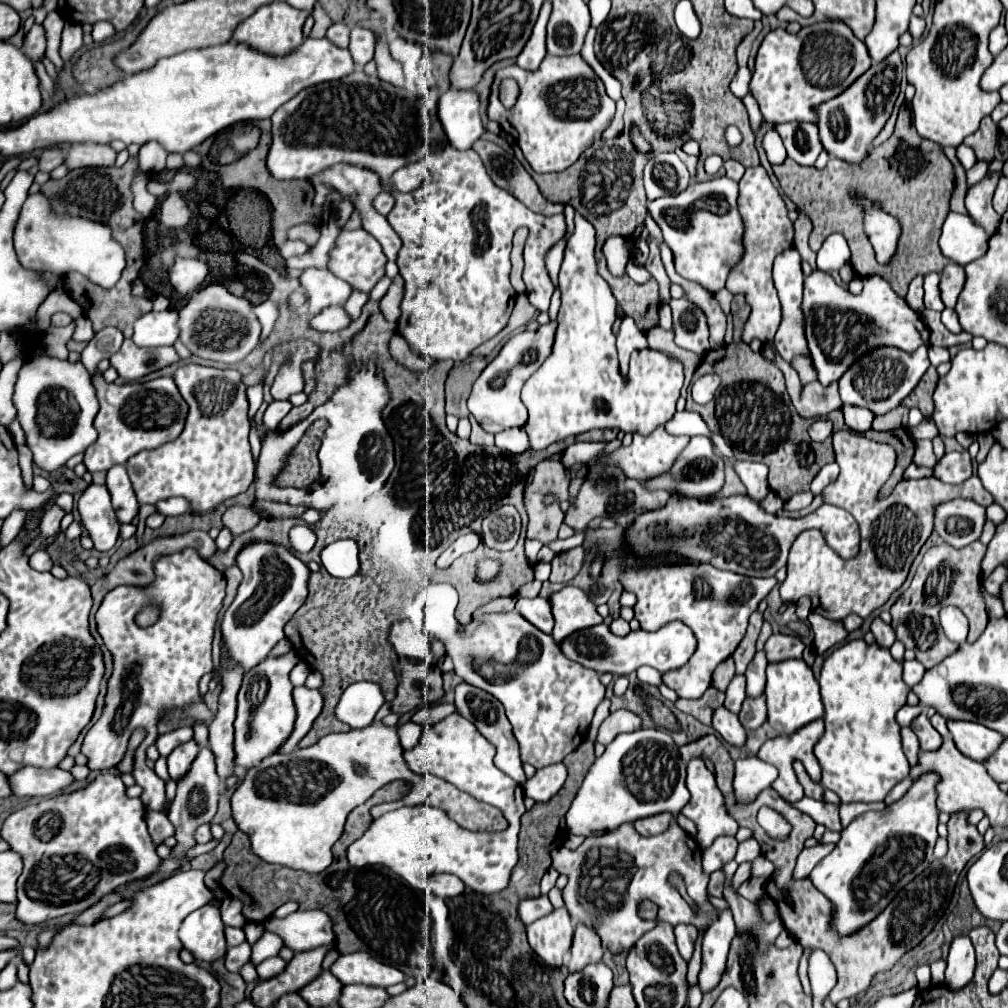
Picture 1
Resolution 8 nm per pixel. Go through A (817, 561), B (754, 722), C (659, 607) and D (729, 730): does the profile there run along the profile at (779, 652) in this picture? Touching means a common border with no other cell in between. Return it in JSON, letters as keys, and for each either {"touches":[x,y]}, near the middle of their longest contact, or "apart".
{"A":"apart","B":"apart","C":"apart","D":"apart"}

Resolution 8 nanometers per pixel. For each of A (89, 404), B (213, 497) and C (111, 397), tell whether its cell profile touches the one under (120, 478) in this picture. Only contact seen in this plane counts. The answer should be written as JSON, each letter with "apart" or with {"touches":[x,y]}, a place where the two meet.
{"A":"apart","B":{"touches":[131,485]},"C":{"touches":[115,465]}}

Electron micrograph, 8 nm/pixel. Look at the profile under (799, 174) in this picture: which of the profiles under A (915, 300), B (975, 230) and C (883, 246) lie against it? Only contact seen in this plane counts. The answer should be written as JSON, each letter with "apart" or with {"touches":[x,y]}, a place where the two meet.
{"A":{"touches":[910,281]},"B":{"touches":[940,235]},"C":{"touches":[866,233]}}

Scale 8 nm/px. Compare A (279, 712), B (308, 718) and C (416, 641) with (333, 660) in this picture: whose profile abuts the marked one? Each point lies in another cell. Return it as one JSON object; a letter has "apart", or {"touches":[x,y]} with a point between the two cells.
{"A":{"touches":[296,654]},"B":{"touches":[317,716]},"C":{"touches":[390,641]}}

